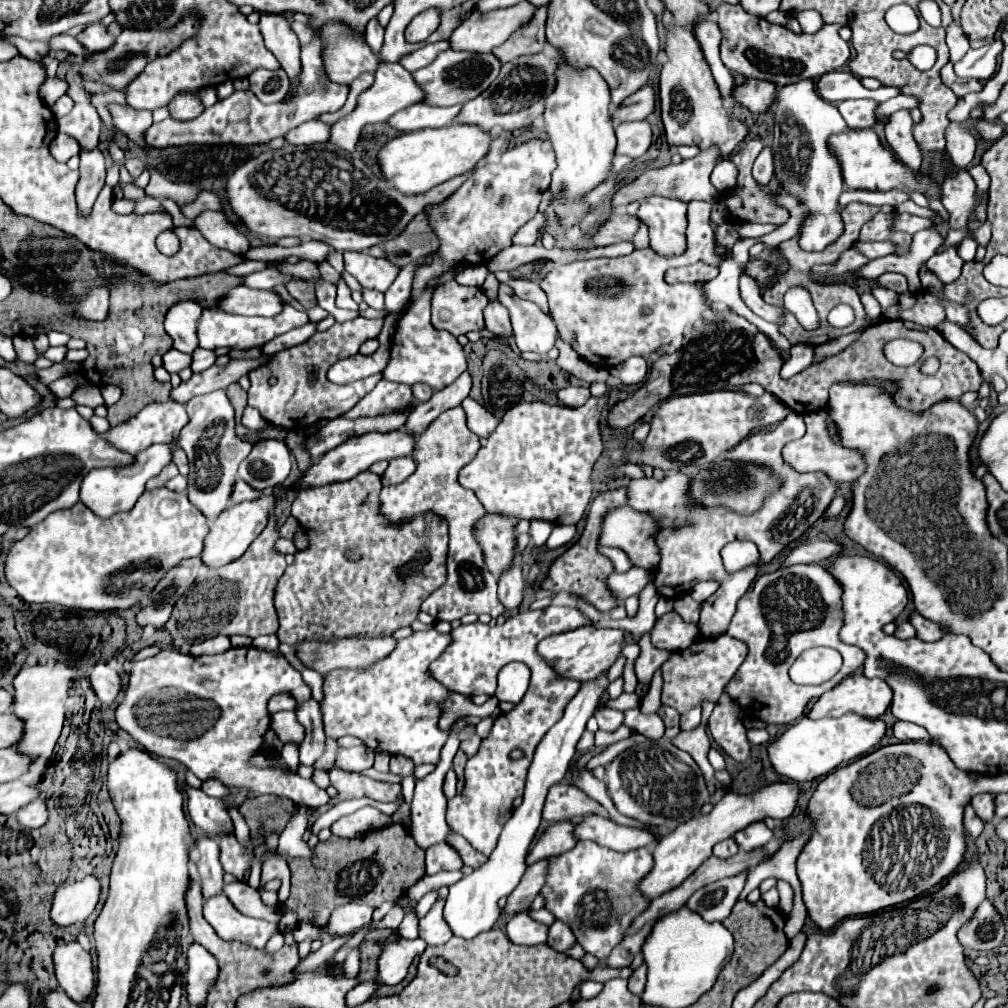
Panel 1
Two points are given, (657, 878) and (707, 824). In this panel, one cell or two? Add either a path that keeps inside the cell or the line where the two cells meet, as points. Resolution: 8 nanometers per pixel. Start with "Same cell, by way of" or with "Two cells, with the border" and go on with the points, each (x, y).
Same cell, by way of (669, 874)

